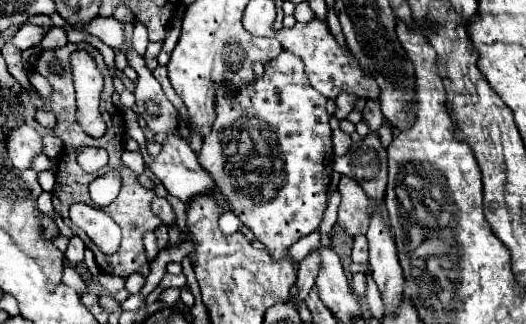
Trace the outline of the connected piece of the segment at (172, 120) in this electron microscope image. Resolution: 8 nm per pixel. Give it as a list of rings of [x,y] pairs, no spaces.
[[[129,52],[127,60],[129,60],[131,68],[135,68],[139,74],[135,98],[137,98],[139,112],[141,112],[143,120],[147,122],[147,128],[153,130],[155,134],[157,132],[173,134],[179,128],[179,120],[177,120],[175,108],[171,106],[171,102],[167,102],[167,96],[163,94],[159,82],[145,68],[145,60],[139,54]]]

